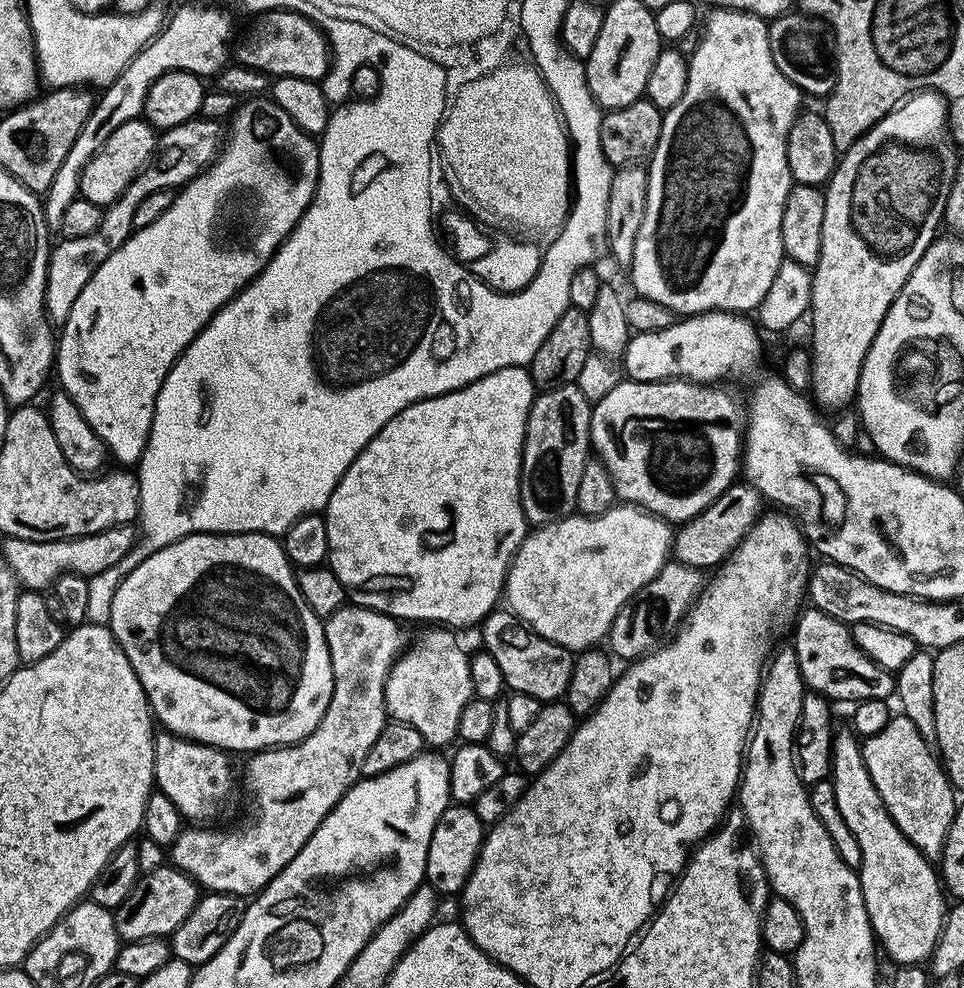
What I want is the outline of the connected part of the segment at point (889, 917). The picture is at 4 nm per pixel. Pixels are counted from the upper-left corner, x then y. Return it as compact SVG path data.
M837 731L832 737L830 779L838 797L838 811L862 850L858 875L872 931L897 965L923 965L931 961L944 929L946 892L933 861L921 854L892 821L874 786L874 778L870 778L870 770L866 770L861 741L855 731L847 731Z

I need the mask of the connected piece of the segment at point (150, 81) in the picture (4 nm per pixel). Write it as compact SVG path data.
M184 4L173 16L171 13L167 17L166 26L161 27L159 34L133 58L130 66L122 70L122 74L118 74L118 78L114 78L111 84L99 93L90 118L86 118L86 126L82 126L78 138L66 154L65 162L58 168L50 190L44 194L42 207L49 229L63 227L64 218L71 209L69 207L80 194L81 170L98 150L102 150L102 144L106 142L106 138L110 138L110 134L114 134L114 130L118 130L118 126L137 119L143 113L150 86L154 86L154 82L162 78L162 74L174 70L192 72L201 78L215 77L217 72L221 72L230 63L230 45L233 43L231 40L231 14L215 8L212 4Z

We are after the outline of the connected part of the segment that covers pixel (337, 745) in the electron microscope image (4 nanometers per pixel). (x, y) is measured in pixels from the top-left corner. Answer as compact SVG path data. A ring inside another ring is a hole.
M345 606L323 621L326 646L332 663L332 697L322 722L306 739L283 748L265 748L247 757L248 765L242 768L242 784L248 787L250 804L256 817L237 832L211 832L208 826L188 826L172 841L171 863L196 881L208 892L229 892L245 898L255 897L292 861L294 854L318 830L322 818L361 779L362 762L370 754L370 746L382 734L386 723L384 687L392 665L405 651L401 621L376 612L372 608Z

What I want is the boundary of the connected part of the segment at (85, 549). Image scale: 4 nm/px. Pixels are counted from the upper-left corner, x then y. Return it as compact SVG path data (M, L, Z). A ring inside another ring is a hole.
M119 524L105 532L79 536L69 540L23 540L7 537L3 542L3 563L15 574L17 581L28 590L51 589L60 576L68 573L91 578L110 570L114 562L122 562L126 554L136 545L138 532L132 524Z

